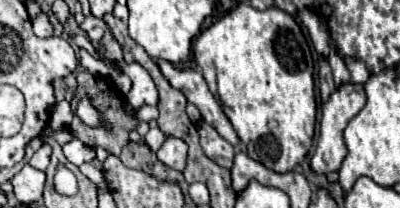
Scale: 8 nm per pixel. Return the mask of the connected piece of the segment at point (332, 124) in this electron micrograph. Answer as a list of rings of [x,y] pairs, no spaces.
[[[342,84],[338,90],[332,92],[330,100],[326,104],[322,104],[322,120],[320,120],[320,134],[318,134],[318,142],[316,142],[316,152],[310,160],[310,166],[314,172],[318,174],[328,174],[328,172],[338,172],[340,164],[346,156],[346,146],[342,140],[342,134],[348,126],[348,122],[354,118],[354,114],[358,114],[358,110],[362,110],[362,106],[366,104],[366,94],[364,88],[360,84]]]

